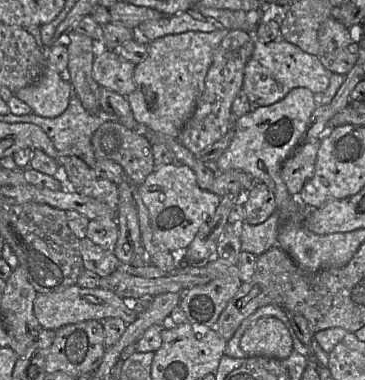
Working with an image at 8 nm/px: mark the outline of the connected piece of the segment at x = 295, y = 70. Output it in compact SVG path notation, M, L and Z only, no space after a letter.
M255 39L253 53L245 66L242 89L252 110L282 100L297 87L312 91L317 105L327 105L338 92L345 77L346 75L328 71L317 55L306 53L294 44L282 39L270 42Z

